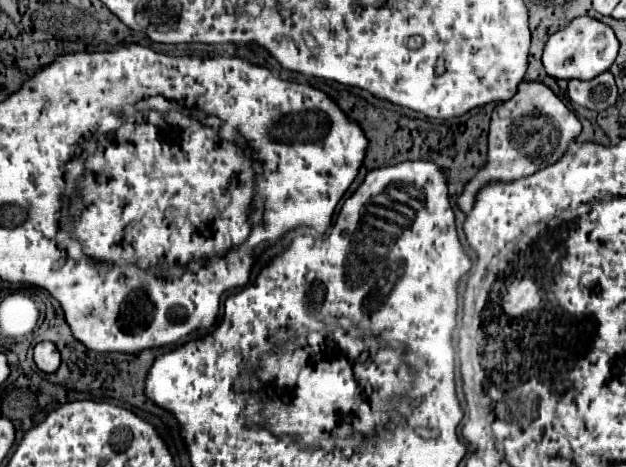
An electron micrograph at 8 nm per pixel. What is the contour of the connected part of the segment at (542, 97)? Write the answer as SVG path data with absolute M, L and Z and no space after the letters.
M522 82L516 96L494 108L488 132L488 162L468 180L462 194L456 198L456 208L462 214L470 212L476 192L490 180L516 180L554 164L564 154L568 140L574 140L580 134L580 128L580 120L546 84Z

